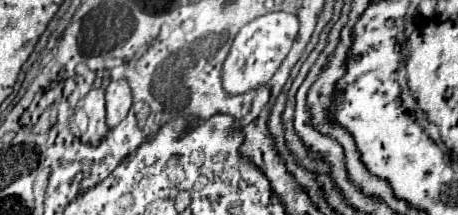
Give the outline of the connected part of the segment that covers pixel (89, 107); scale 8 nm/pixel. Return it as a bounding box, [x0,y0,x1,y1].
[73,88,107,146]

